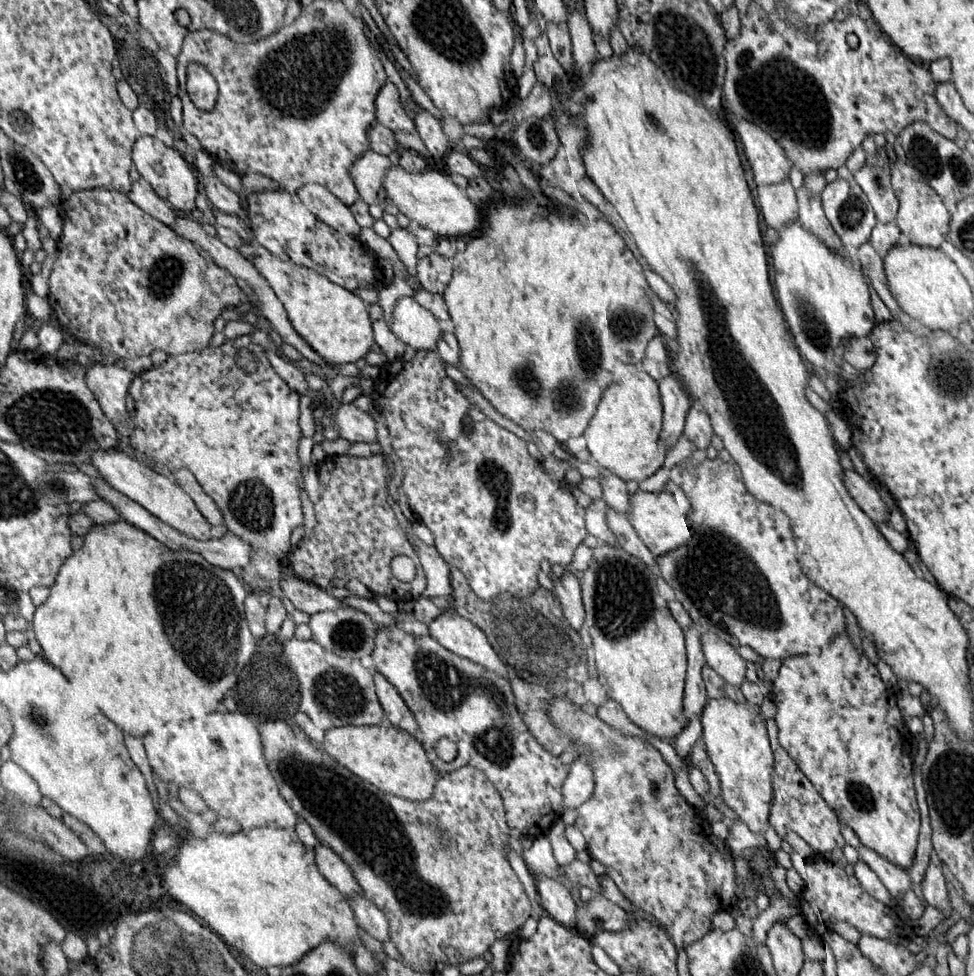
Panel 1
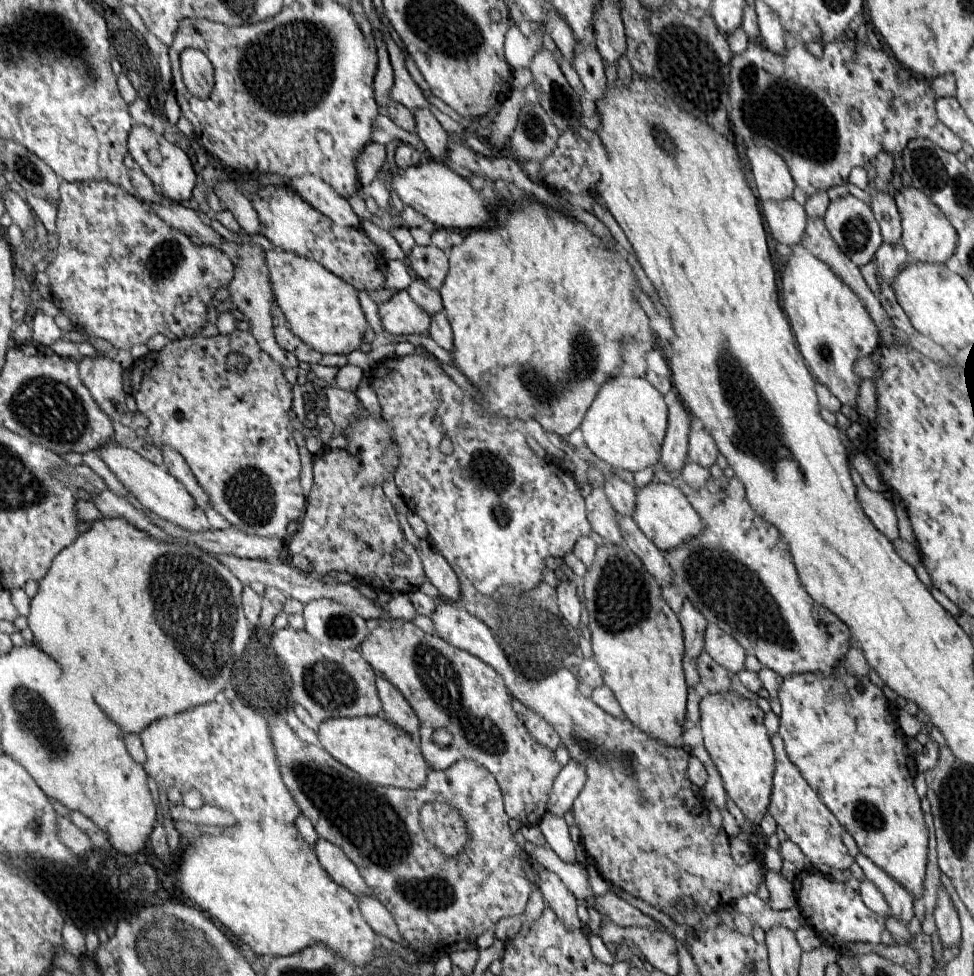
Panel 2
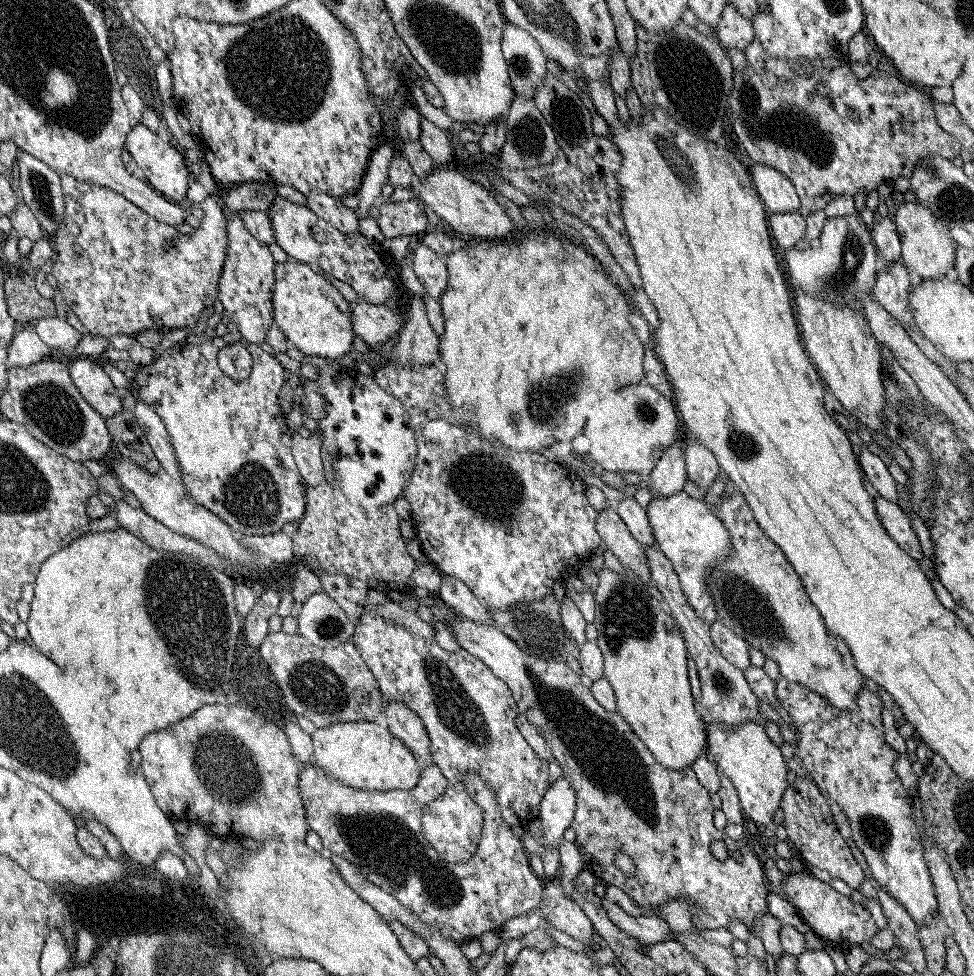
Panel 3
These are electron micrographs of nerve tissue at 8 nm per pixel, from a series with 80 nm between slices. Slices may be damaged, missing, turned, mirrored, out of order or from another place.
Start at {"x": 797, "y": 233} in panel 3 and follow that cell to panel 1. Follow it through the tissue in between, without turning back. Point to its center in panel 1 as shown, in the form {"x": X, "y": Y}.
{"x": 778, "y": 204}

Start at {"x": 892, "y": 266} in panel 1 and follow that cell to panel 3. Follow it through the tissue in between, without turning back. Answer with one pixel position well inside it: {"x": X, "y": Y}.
{"x": 946, "y": 313}

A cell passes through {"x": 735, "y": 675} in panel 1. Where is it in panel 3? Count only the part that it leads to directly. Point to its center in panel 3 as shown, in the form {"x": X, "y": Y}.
{"x": 734, "y": 647}

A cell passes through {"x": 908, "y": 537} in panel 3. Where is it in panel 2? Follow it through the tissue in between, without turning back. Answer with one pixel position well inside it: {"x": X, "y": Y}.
{"x": 881, "y": 511}

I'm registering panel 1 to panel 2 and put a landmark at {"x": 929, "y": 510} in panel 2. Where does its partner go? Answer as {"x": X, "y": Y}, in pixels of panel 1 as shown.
{"x": 925, "y": 499}

